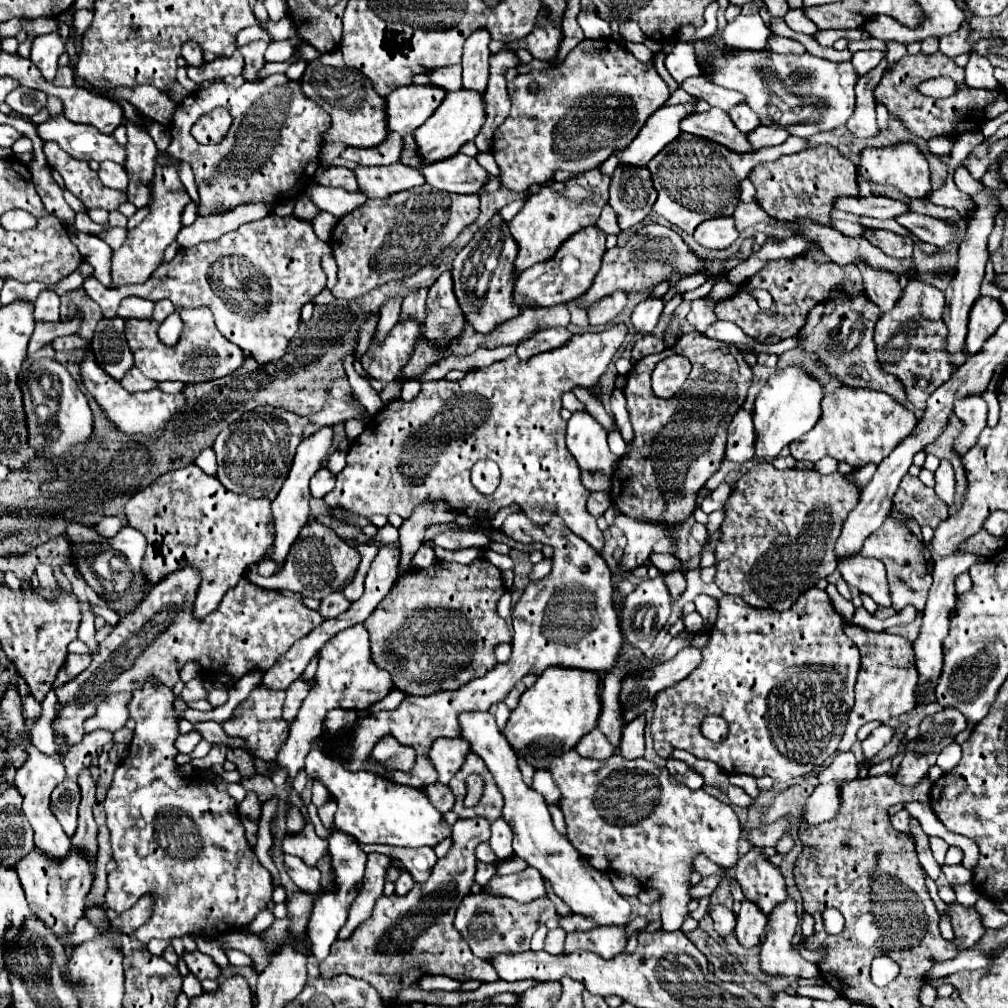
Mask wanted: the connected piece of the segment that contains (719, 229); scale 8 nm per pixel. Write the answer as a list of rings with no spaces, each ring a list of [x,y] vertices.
[[[712,218],[702,222],[694,232],[694,240],[706,248],[724,250],[738,238],[732,218]]]

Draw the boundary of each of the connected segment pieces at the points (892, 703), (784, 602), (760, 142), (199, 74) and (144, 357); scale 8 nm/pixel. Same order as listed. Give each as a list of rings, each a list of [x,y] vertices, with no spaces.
[[[844,622],[842,630],[846,636],[850,636],[856,642],[856,646],[860,650],[856,702],[854,702],[854,708],[850,710],[846,732],[840,742],[840,748],[838,748],[840,752],[848,752],[850,746],[856,742],[856,732],[860,730],[860,726],[864,726],[866,722],[872,722],[872,720],[886,724],[892,718],[898,718],[900,714],[910,712],[916,706],[914,690],[916,690],[918,672],[916,672],[916,666],[912,666],[914,664],[912,644],[906,642],[902,636],[892,636],[888,632],[870,632],[856,624],[850,624],[850,622]]]
[[[768,462],[752,466],[734,482],[732,492],[724,504],[726,518],[720,528],[722,538],[716,544],[716,586],[724,594],[740,596],[754,608],[770,608],[778,612],[788,610],[794,600],[806,592],[806,576],[800,576],[798,582],[770,582],[772,590],[768,594],[766,586],[756,588],[756,578],[754,584],[752,580],[748,582],[748,572],[752,566],[758,566],[758,560],[768,556],[768,544],[774,546],[778,534],[790,534],[798,526],[812,546],[818,546],[820,550],[832,550],[848,512],[856,504],[858,488],[838,472],[822,476],[816,470],[776,470]]]
[[[758,126],[754,134],[748,134],[750,144],[754,148],[766,148],[766,146],[778,146],[788,138],[788,130],[784,128],[772,128],[772,126]]]
[[[236,50],[232,56],[222,56],[222,58],[216,58],[214,62],[208,62],[206,66],[200,66],[200,68],[188,68],[188,78],[192,82],[204,82],[204,80],[210,80],[210,78],[224,78],[224,76],[236,76],[240,74],[244,68],[244,62],[242,62],[242,54]]]
[[[158,300],[154,304],[154,312],[150,318],[142,318],[142,320],[128,318],[126,320],[124,332],[126,332],[128,346],[134,354],[136,368],[140,368],[140,372],[146,378],[156,380],[156,382],[178,380],[184,384],[192,384],[192,382],[206,382],[206,380],[222,378],[242,366],[242,362],[244,362],[242,350],[238,350],[238,346],[234,346],[230,340],[226,340],[226,338],[222,338],[222,334],[218,334],[218,328],[214,326],[214,318],[212,318],[210,310],[206,310],[206,306],[194,308],[194,310],[180,308],[180,318],[184,322],[180,340],[174,346],[162,344],[156,330],[164,322],[164,318],[170,316],[172,312],[174,312],[174,306],[170,300]]]

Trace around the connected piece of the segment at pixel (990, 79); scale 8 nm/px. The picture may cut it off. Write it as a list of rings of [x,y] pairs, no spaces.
[[[970,52],[970,60],[966,64],[966,84],[968,86],[974,86],[974,88],[994,88],[998,86],[996,78],[992,76],[994,68],[990,66],[988,58],[976,54],[976,52]]]

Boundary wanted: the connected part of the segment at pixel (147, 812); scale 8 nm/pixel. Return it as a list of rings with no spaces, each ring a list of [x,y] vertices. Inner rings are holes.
[[[146,682],[142,690],[134,692],[130,702],[130,716],[136,722],[134,738],[128,746],[126,760],[116,768],[104,802],[106,826],[110,830],[112,854],[116,860],[114,874],[108,874],[106,904],[108,910],[122,914],[144,894],[154,898],[152,916],[142,928],[134,930],[134,936],[144,944],[152,938],[170,940],[186,934],[214,938],[226,932],[236,932],[254,920],[258,910],[272,900],[274,890],[270,872],[258,862],[246,842],[244,826],[236,816],[236,800],[230,794],[218,792],[214,784],[200,776],[188,778],[176,772],[178,764],[174,762],[174,756],[178,750],[174,748],[174,740],[178,736],[178,720],[172,702],[172,690],[166,686],[154,686],[152,682]]]

